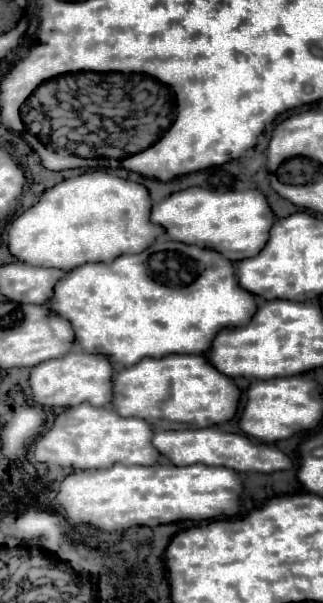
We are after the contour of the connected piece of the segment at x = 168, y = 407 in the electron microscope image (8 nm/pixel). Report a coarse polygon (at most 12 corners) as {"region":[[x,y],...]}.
{"region":[[207,355],[115,373],[113,407],[157,431],[231,421],[241,391]]}

